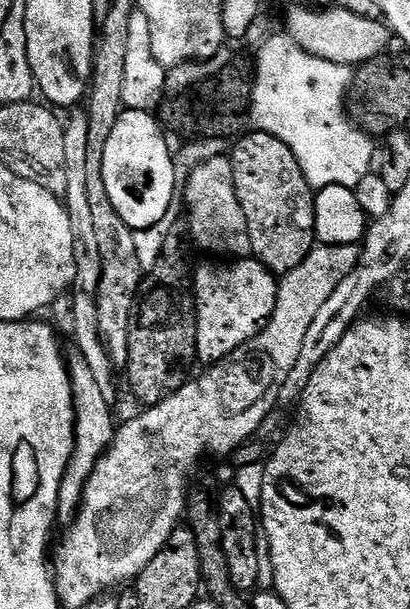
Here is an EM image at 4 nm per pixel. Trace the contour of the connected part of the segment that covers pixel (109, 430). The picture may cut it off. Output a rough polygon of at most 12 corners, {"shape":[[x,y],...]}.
{"shape":[[65,352],[74,448],[58,518],[73,520],[114,440],[115,408],[82,352]]}

